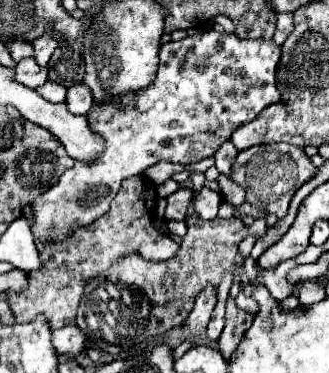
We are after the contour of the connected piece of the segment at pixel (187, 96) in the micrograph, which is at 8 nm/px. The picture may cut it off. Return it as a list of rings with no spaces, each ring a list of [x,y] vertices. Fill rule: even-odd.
[[[216,30],[196,32],[186,36],[180,42],[166,42],[160,50],[160,66],[154,82],[136,94],[126,94],[122,102],[104,102],[94,104],[88,112],[90,128],[102,134],[106,140],[106,150],[94,162],[76,162],[74,168],[68,168],[60,182],[52,186],[46,194],[38,196],[34,206],[36,224],[32,228],[36,238],[48,238],[50,242],[60,242],[72,230],[72,224],[92,224],[96,218],[108,212],[110,200],[118,194],[118,186],[124,178],[142,174],[146,168],[154,166],[160,160],[168,160],[174,164],[190,166],[204,158],[216,154],[218,146],[230,140],[232,132],[256,118],[264,108],[276,104],[280,100],[280,92],[276,88],[276,66],[280,60],[280,46],[272,40],[248,40],[238,38],[236,34],[220,34]]]

